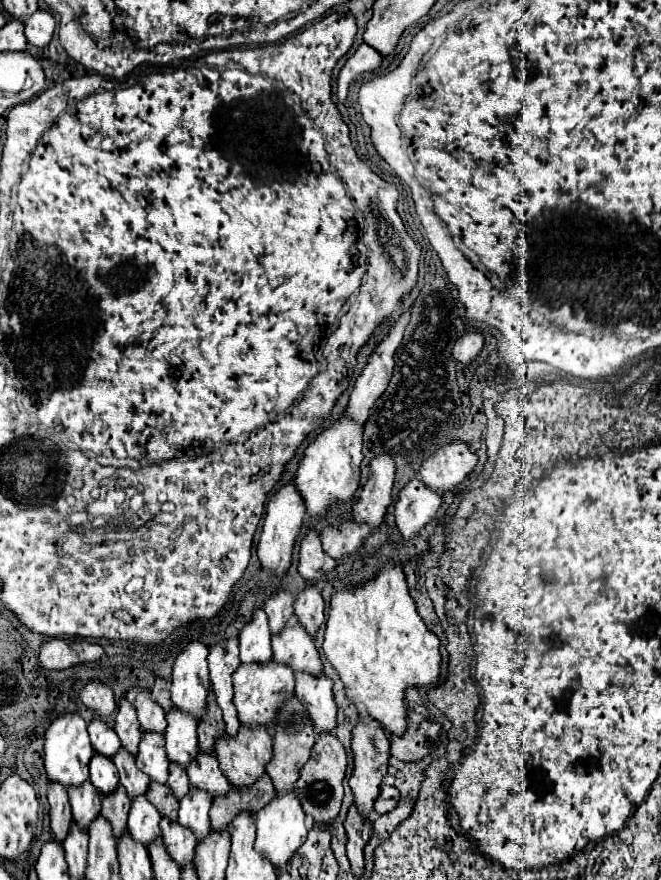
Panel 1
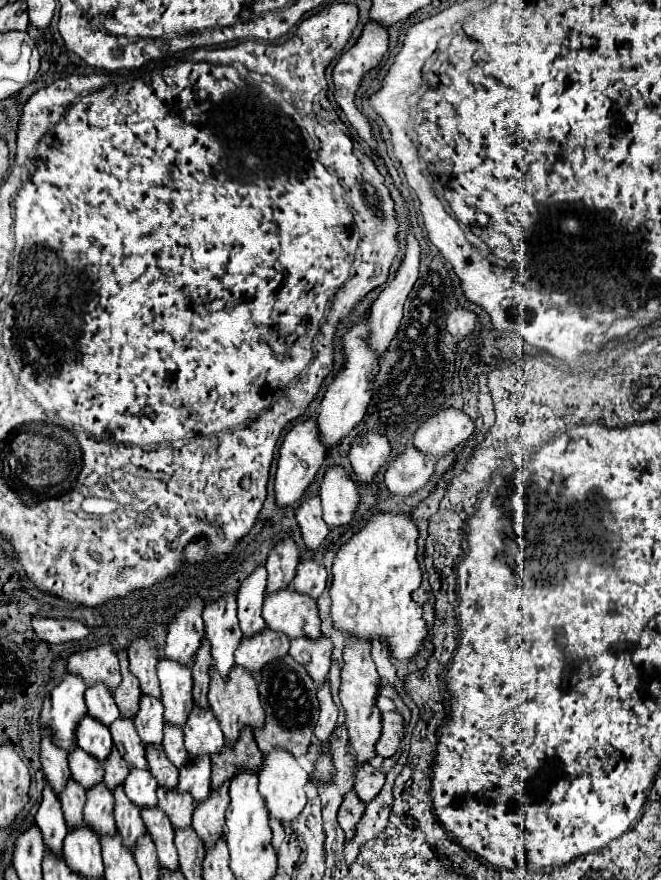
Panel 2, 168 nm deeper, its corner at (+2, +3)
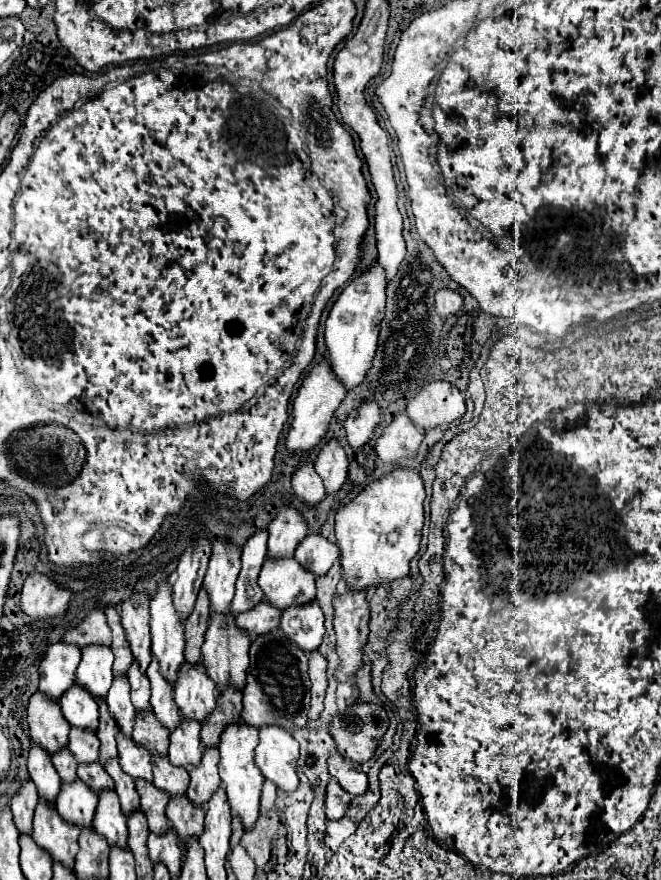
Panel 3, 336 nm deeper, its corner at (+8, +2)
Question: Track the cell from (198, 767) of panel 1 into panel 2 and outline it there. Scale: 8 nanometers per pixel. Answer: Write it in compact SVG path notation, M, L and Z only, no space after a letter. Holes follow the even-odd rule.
M194 704L184 724L184 744L188 754L192 758L202 754L212 756L224 748L224 742L220 722L212 716L212 708L196 708Z

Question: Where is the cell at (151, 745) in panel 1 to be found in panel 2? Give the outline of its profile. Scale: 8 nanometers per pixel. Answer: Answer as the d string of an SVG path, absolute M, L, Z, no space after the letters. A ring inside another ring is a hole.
M140 696L140 710L136 714L136 730L144 744L160 744L164 728L164 708L156 696Z

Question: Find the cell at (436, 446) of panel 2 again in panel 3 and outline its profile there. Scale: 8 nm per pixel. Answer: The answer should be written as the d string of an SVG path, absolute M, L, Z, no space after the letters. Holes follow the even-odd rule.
M446 381L426 383L408 405L408 417L422 431L456 423L464 417L464 395Z

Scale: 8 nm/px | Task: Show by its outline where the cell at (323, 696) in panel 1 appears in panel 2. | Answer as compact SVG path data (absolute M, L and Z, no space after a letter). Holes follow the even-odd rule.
M320 634L320 640L304 640L304 636L290 640L290 656L304 664L308 674L316 684L322 684L328 678L332 654L332 640Z

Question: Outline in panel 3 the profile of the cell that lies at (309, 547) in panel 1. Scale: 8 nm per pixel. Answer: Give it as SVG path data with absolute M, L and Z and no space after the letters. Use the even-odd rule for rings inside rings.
M302 463L302 465L294 471L294 475L292 475L292 489L294 489L294 495L296 495L308 509L314 509L314 507L326 497L322 479L320 479L318 473L314 471L314 465L312 465L312 463Z

